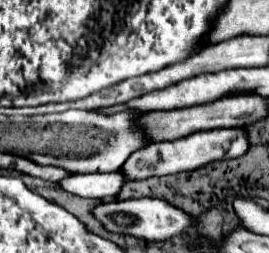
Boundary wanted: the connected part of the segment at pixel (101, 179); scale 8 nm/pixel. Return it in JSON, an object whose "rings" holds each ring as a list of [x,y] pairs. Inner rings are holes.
{"rings":[[[77,173],[75,177],[69,177],[67,181],[59,183],[65,191],[79,195],[79,197],[113,197],[119,193],[123,185],[123,177],[119,173]]]}

